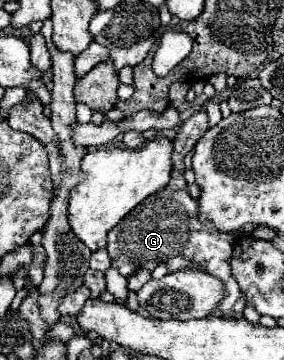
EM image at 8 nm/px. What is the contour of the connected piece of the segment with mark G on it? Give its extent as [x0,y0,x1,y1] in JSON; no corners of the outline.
[107,108,241,318]

